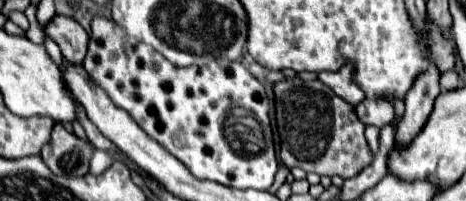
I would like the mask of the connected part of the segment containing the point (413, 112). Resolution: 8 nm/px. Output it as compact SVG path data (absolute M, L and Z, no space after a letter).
M431 62L421 74L417 74L411 90L405 96L405 114L397 124L395 136L399 144L407 144L423 128L439 92L439 68Z

